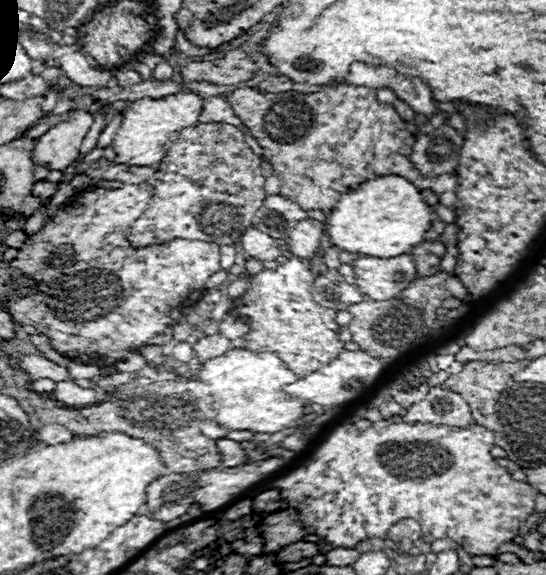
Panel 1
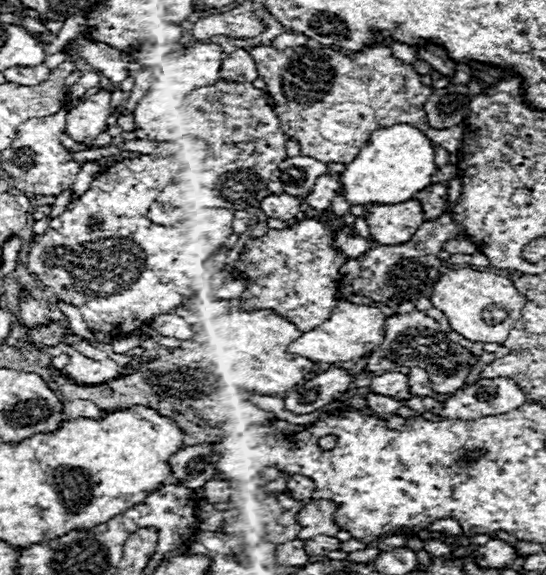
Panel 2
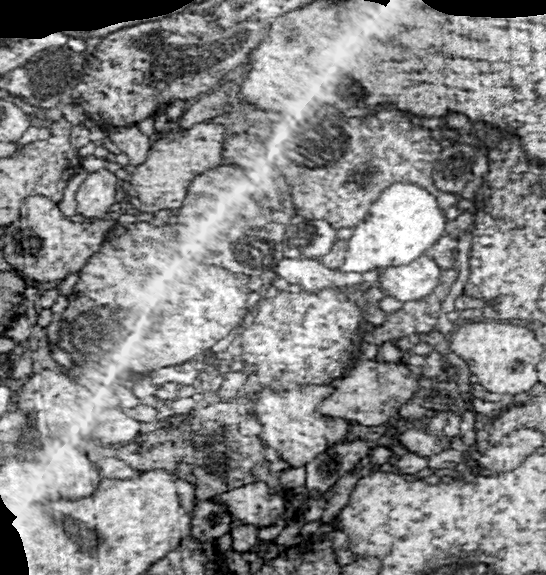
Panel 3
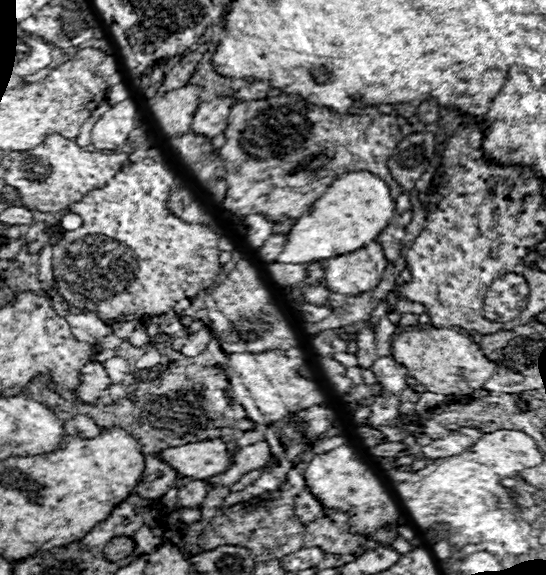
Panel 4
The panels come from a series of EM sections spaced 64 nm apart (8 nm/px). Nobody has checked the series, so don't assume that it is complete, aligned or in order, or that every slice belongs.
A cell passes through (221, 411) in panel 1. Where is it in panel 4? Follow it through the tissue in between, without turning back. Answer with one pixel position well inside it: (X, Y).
(265, 382)

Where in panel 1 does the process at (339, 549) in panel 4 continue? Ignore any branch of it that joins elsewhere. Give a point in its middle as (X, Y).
(283, 527)

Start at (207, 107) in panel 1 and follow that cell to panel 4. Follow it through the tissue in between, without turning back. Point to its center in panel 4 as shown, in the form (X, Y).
(213, 119)

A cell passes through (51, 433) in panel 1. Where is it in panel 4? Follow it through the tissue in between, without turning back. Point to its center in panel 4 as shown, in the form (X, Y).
(81, 426)

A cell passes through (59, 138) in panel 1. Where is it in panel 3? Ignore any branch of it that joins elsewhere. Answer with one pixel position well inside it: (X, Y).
(98, 191)

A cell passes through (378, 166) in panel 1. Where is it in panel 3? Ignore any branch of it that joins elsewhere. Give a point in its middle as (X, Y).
(388, 150)

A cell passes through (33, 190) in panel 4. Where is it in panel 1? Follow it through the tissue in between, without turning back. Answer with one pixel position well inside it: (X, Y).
(8, 182)

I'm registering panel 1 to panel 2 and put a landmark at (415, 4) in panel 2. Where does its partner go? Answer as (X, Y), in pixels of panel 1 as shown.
(398, 45)

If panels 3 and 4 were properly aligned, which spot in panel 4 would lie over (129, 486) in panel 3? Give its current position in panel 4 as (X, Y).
(86, 440)

